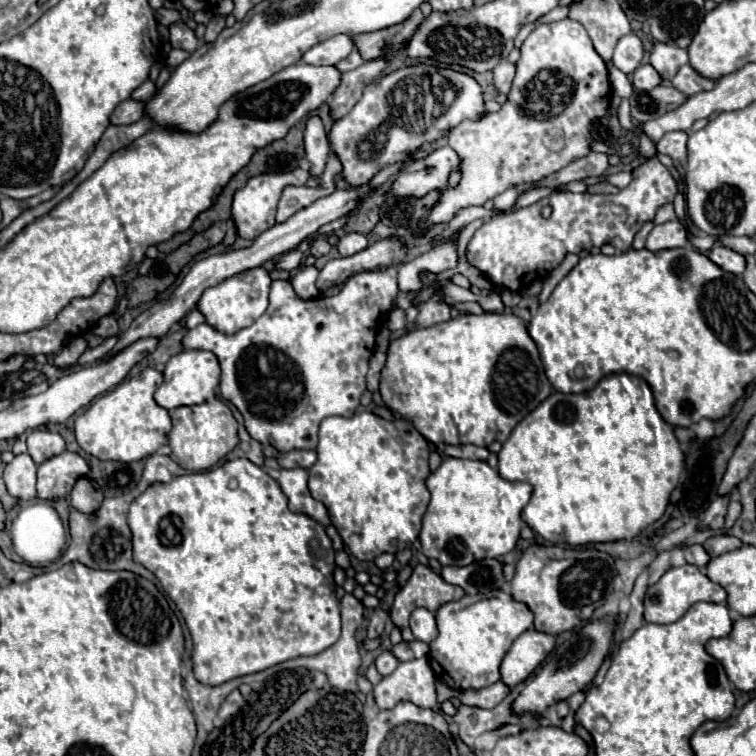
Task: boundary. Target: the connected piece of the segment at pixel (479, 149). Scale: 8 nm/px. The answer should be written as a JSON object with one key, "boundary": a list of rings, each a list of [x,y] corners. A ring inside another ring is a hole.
{"boundary":[[[564,18],[560,22],[538,26],[524,40],[520,48],[520,58],[516,62],[516,76],[508,92],[508,100],[502,104],[502,108],[480,120],[464,120],[462,124],[450,130],[448,144],[460,156],[462,178],[458,186],[442,190],[440,200],[422,218],[416,236],[424,234],[428,228],[436,224],[448,224],[462,208],[484,206],[486,200],[492,200],[494,196],[498,196],[500,192],[512,186],[522,186],[526,182],[538,182],[540,178],[546,178],[562,170],[572,160],[588,156],[590,144],[592,144],[592,134],[590,134],[592,122],[608,114],[610,94],[612,94],[612,86],[608,80],[606,64],[600,58],[600,54],[594,50],[590,36],[580,22]],[[560,114],[566,114],[568,120],[556,120]]]}

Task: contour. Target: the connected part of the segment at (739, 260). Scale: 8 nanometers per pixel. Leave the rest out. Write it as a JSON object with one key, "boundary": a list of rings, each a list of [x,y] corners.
{"boundary":[[[714,246],[710,252],[708,252],[708,258],[718,264],[722,270],[730,272],[730,274],[742,274],[744,272],[744,266],[746,266],[746,260],[742,254],[726,248],[726,246]]]}

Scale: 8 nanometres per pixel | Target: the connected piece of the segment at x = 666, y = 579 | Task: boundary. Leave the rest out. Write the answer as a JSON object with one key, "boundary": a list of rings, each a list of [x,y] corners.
{"boundary":[[[684,564],[680,568],[670,568],[654,586],[648,588],[646,602],[644,602],[644,620],[656,622],[656,624],[670,624],[670,622],[682,618],[684,612],[696,602],[722,604],[724,600],[726,600],[726,590],[722,586],[712,584],[712,580],[706,574],[702,574],[696,566]]]}

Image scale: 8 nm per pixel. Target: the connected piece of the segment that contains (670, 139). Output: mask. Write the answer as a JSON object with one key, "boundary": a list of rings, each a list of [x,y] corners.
{"boundary":[[[668,132],[656,144],[658,154],[666,154],[674,162],[682,162],[682,160],[686,160],[686,140],[688,140],[686,132]]]}

